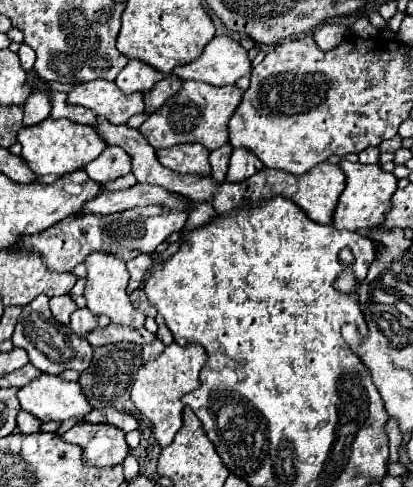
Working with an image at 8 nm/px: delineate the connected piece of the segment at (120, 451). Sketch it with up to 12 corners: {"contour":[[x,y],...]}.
{"contour":[[78,423],[62,439],[82,447],[86,465],[118,465],[128,455],[112,425]]}

